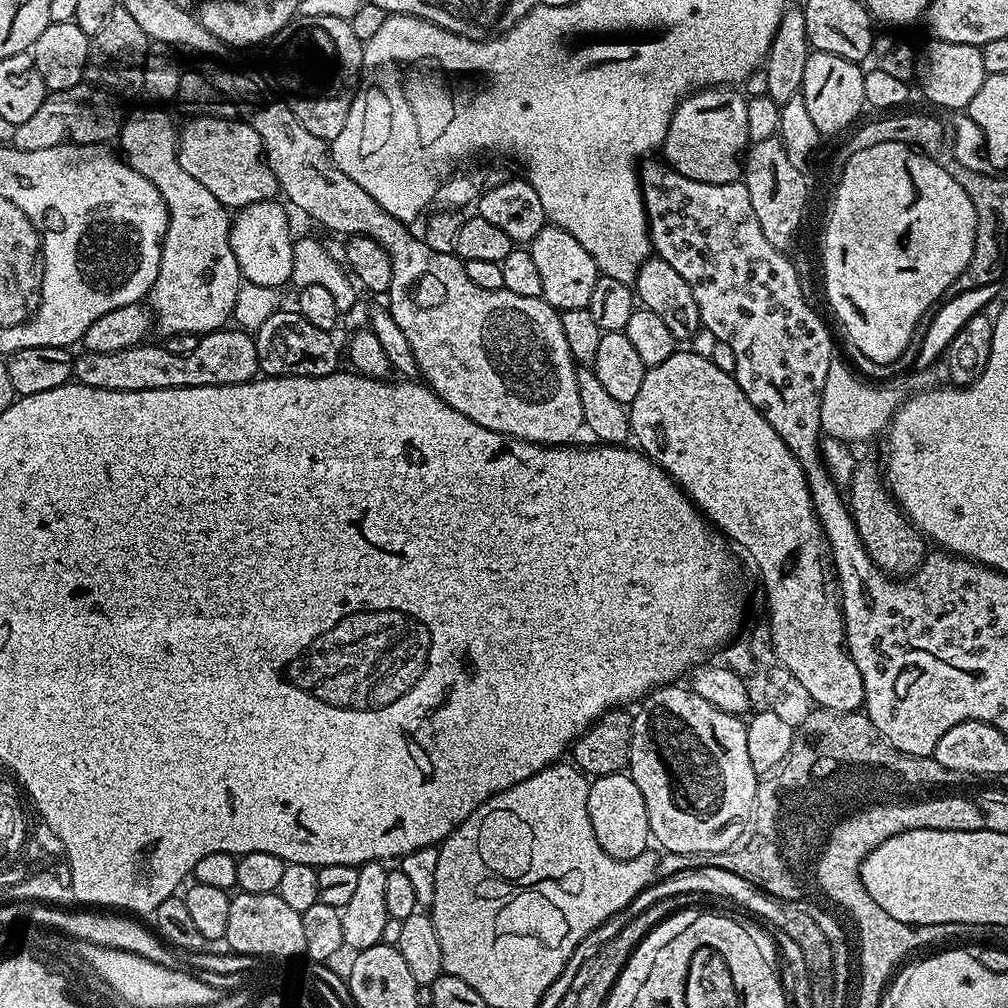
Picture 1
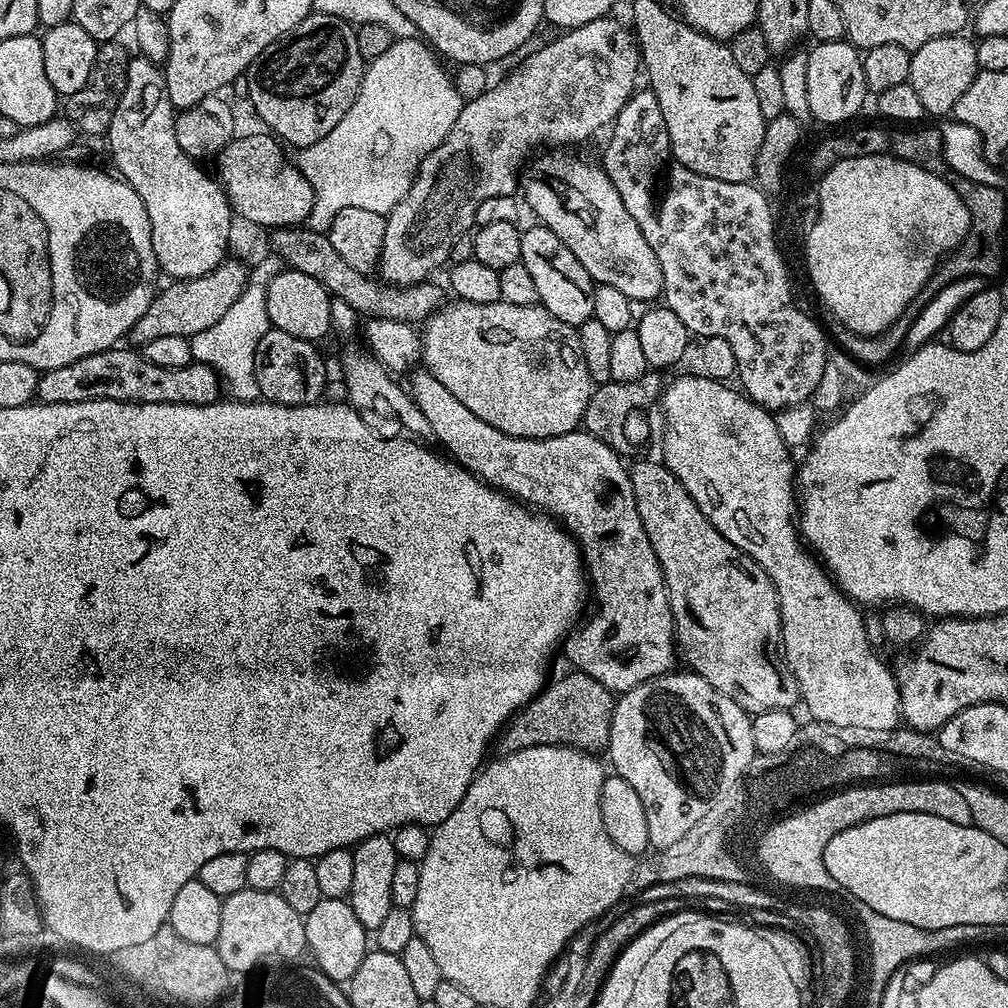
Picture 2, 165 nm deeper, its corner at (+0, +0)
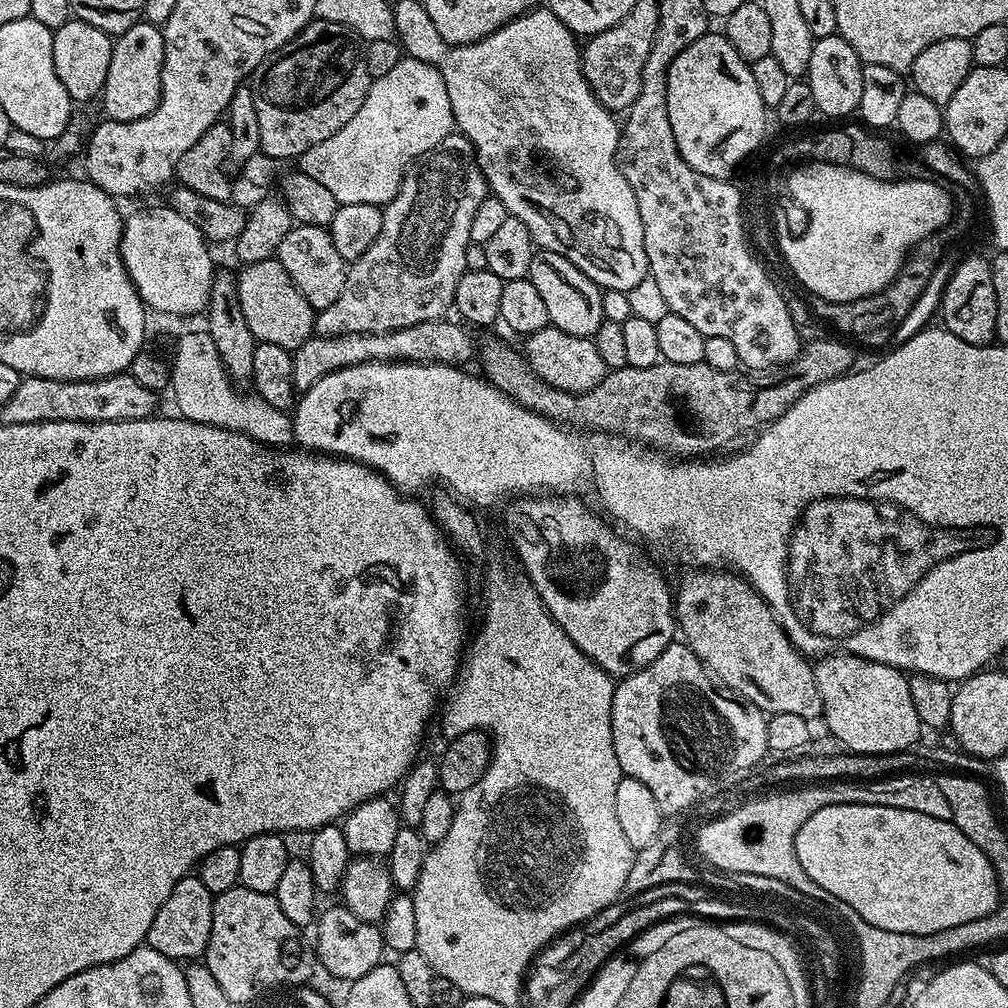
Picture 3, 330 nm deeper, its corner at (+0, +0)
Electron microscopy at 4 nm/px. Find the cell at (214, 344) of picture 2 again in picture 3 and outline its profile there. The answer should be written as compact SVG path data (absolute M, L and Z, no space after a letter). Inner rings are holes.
M206 333L186 334L175 344L176 352L170 366L170 390L174 392L177 413L183 419L246 433L267 447L286 448L295 441L292 416L285 409L271 406L261 396L237 392L211 336Z

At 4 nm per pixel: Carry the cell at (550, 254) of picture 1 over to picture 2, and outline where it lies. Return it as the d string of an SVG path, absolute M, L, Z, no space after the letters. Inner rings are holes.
M539 222L533 225L533 228L525 227L521 231L520 263L524 264L526 271L532 275L534 286L538 289L540 307L554 314L558 322L566 322L573 326L592 319L596 284L586 270L586 266L582 266L578 258L574 258L574 250L570 250L570 246L566 246L566 242L558 238L558 234L554 234Z

